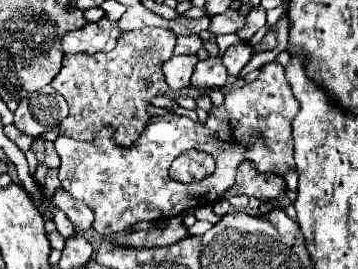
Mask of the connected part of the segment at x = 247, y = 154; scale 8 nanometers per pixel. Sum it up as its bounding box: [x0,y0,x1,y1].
[55,60,299,238]

